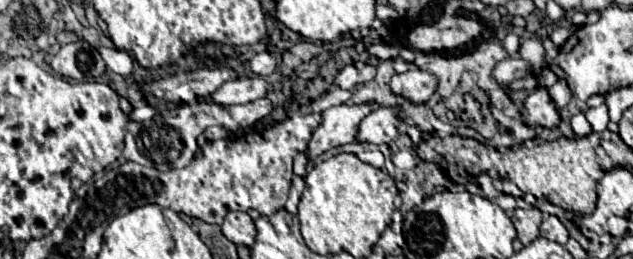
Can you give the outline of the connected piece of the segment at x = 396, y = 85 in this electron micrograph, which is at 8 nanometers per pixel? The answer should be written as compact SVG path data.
M408 70L404 74L396 74L390 86L396 94L404 94L412 102L426 102L436 90L436 78L424 70Z

